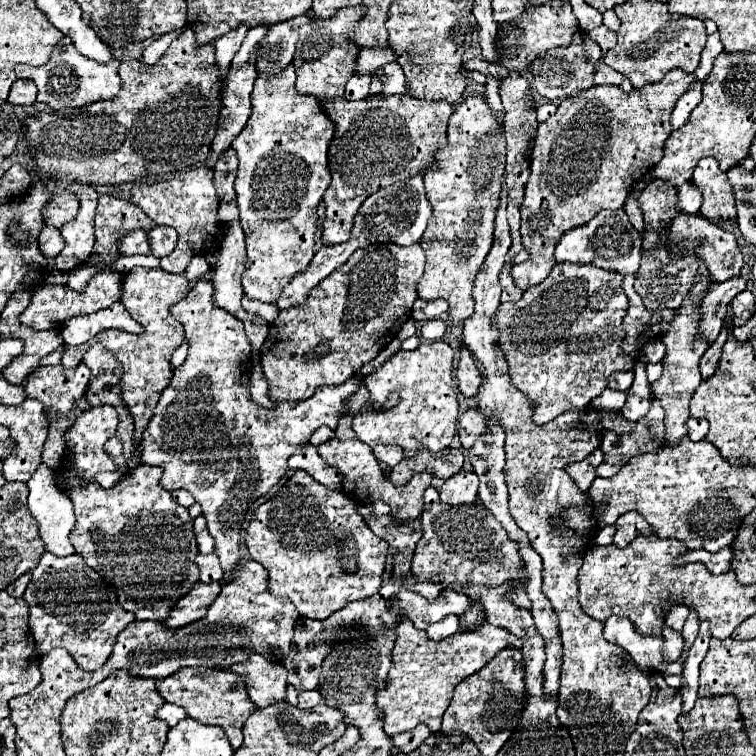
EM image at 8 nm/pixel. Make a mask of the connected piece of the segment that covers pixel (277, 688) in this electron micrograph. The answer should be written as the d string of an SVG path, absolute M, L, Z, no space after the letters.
M250 654L246 662L234 664L230 672L236 672L246 680L248 696L258 708L286 702L286 668L266 662L262 654Z

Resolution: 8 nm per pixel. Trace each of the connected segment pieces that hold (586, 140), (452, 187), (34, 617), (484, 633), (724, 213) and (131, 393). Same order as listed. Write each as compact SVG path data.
M670 70L660 82L634 88L632 92L624 92L618 86L610 84L592 86L590 90L568 96L558 106L558 112L540 124L530 160L532 174L526 184L524 200L520 204L522 244L532 258L522 264L514 264L512 268L514 282L522 290L540 284L552 272L556 264L554 248L566 230L586 224L602 208L622 208L630 190L634 188L634 182L638 182L638 178L644 178L644 174L648 174L660 162L662 146L672 134L670 110L674 110L674 102L678 102L678 98L688 90L688 86L692 86L692 82L692 74L682 70Z
M468 96L452 114L450 122L448 122L448 144L446 148L438 150L438 156L436 156L436 162L438 166L436 168L430 168L426 174L424 174L424 188L426 188L426 198L430 200L432 204L432 218L428 222L428 228L420 240L420 246L424 248L426 252L426 268L424 268L424 274L422 278L418 280L418 286L416 286L416 292L422 300L446 300L450 304L448 308L448 324L460 324L464 322L470 312L474 310L474 300L472 300L472 288L474 288L474 278L486 258L486 254L490 252L490 246L492 246L492 240L494 240L494 214L498 210L498 194L502 192L502 176L504 176L504 162L506 162L506 138L504 138L504 126L502 126L502 120L490 112L490 106L486 106L486 100L482 96Z
M44 552L32 570L24 600L30 604L30 632L36 640L38 654L42 656L52 648L64 648L86 672L98 670L110 658L116 636L136 620L134 614L122 610L114 590L102 586L100 574L86 566L78 554L58 558Z
M410 620L398 624L398 640L392 650L392 668L388 686L378 690L378 708L386 714L386 734L394 736L412 730L418 722L424 722L432 732L440 732L442 714L450 704L454 686L486 666L500 650L522 648L522 640L510 634L506 628L482 624L472 632L456 632L454 636L434 642L424 630L416 630Z
M702 158L694 170L692 182L700 188L704 202L700 214L708 220L736 220L732 186L714 158Z
M132 268L122 284L122 304L130 312L132 318L136 318L144 326L144 336L134 336L122 330L106 330L88 340L82 346L66 346L66 352L62 356L62 366L74 368L82 362L84 352L88 346L100 342L104 344L114 356L122 362L124 374L122 374L122 398L128 406L128 410L134 416L134 426L136 426L136 442L140 442L144 428L148 426L154 406L162 394L162 390L170 384L172 378L172 368L170 368L170 358L174 350L184 342L184 330L182 324L172 318L170 306L184 298L190 290L190 282L186 274L170 274L164 270L148 270L148 268Z

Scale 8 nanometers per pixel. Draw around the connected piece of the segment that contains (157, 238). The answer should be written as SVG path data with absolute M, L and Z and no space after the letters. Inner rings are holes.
M156 226L148 232L150 240L152 240L152 254L156 258L164 258L166 254L170 254L174 248L176 248L176 230L172 228L162 228L162 226Z

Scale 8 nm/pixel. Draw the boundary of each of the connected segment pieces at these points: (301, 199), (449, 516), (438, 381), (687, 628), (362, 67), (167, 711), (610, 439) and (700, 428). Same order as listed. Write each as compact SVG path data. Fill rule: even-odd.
M288 66L276 78L266 78L266 74L256 78L252 90L252 116L240 136L232 142L238 152L238 176L236 176L236 204L240 210L240 224L246 234L246 256L248 268L242 276L244 294L252 300L266 304L276 304L282 288L290 278L306 268L314 256L314 234L316 234L316 210L320 206L324 190L330 186L328 170L328 144L334 136L334 124L324 114L320 102L314 96L298 94L294 88L294 66Z
M428 488L424 492L424 510L420 514L422 522L422 538L416 544L414 556L412 556L412 574L416 582L438 582L444 586L452 584L486 584L486 586L498 586L504 582L518 582L526 584L526 572L522 568L522 556L518 554L518 542L510 540L506 530L502 530L502 524L482 506L482 518L478 512L478 518L462 518L462 510L450 504L440 502L438 490Z
M442 340L424 342L412 352L400 350L380 370L362 378L370 398L368 406L362 406L362 412L358 412L352 422L352 430L356 432L358 440L368 446L400 446L404 450L404 458L416 458L420 446L428 448L430 452L448 448L458 424L458 398L452 382L452 360L454 350L450 344ZM394 390L402 396L400 404L394 408L382 408L388 394Z
M690 610L688 620L686 620L684 628L682 628L682 634L684 634L684 640L686 640L686 648L688 648L688 646L694 642L694 638L698 636L698 624L700 624L698 614L694 614L694 610Z
M362 48L356 58L356 68L358 68L358 74L372 74L374 70L378 70L388 62L394 62L394 52L390 48L384 48L384 50Z
M164 704L160 710L158 710L158 720L164 720L168 726L176 726L180 720L184 720L188 714L186 710L182 710L180 706L176 704Z
M654 398L650 412L636 422L632 434L616 436L612 430L604 434L604 440L600 444L600 450L604 452L604 460L598 466L596 474L600 478L610 478L632 456L652 452L662 444L664 444L664 410Z
M688 418L686 428L688 428L690 440L698 442L698 440L702 440L706 436L706 432L709 430L709 422L706 419Z

